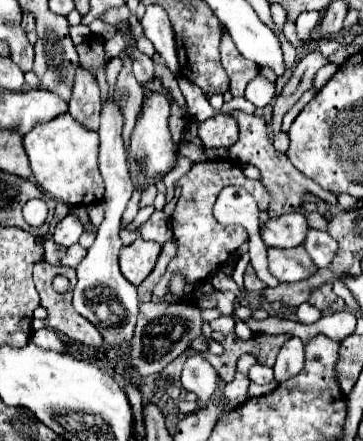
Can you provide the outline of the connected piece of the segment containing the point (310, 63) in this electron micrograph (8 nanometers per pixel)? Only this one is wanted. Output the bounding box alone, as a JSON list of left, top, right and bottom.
[273,51,329,133]

